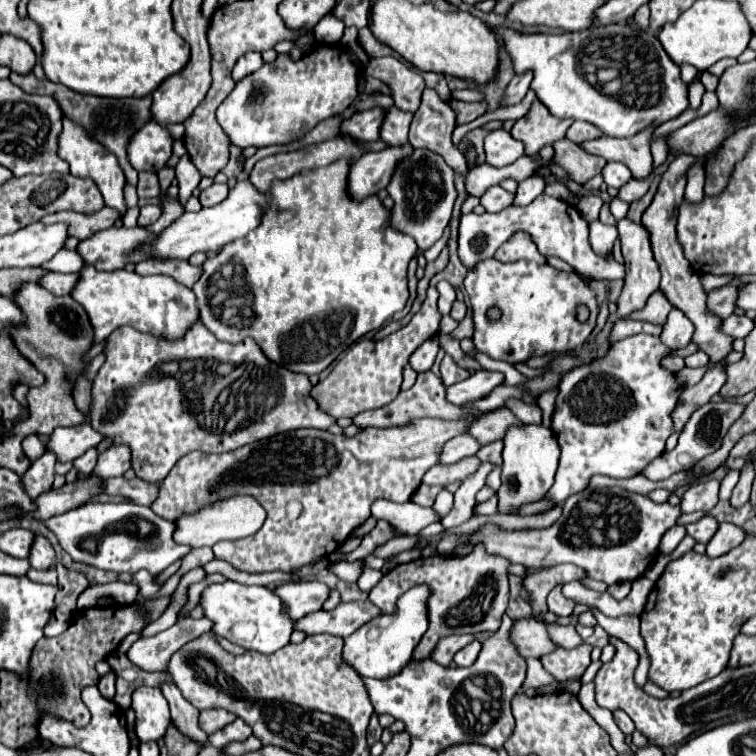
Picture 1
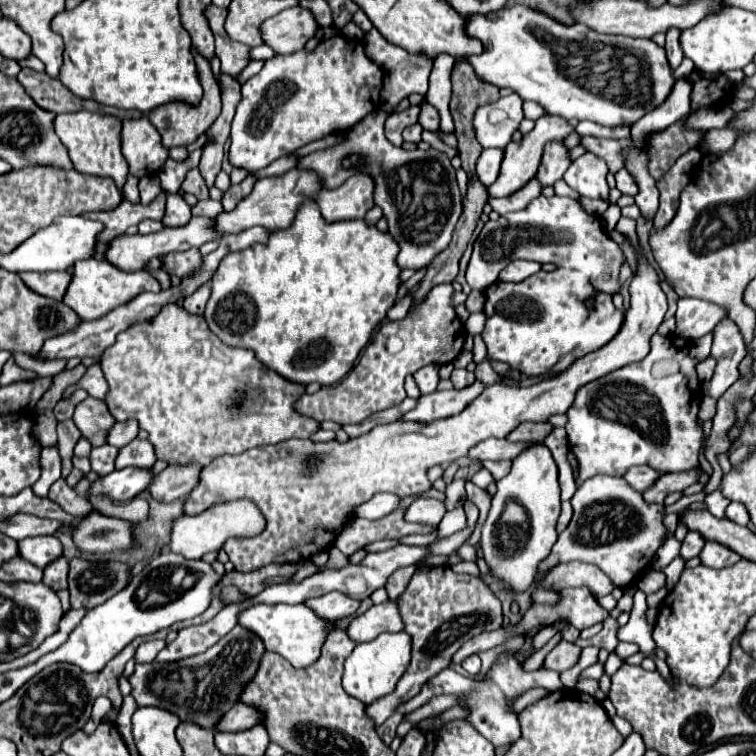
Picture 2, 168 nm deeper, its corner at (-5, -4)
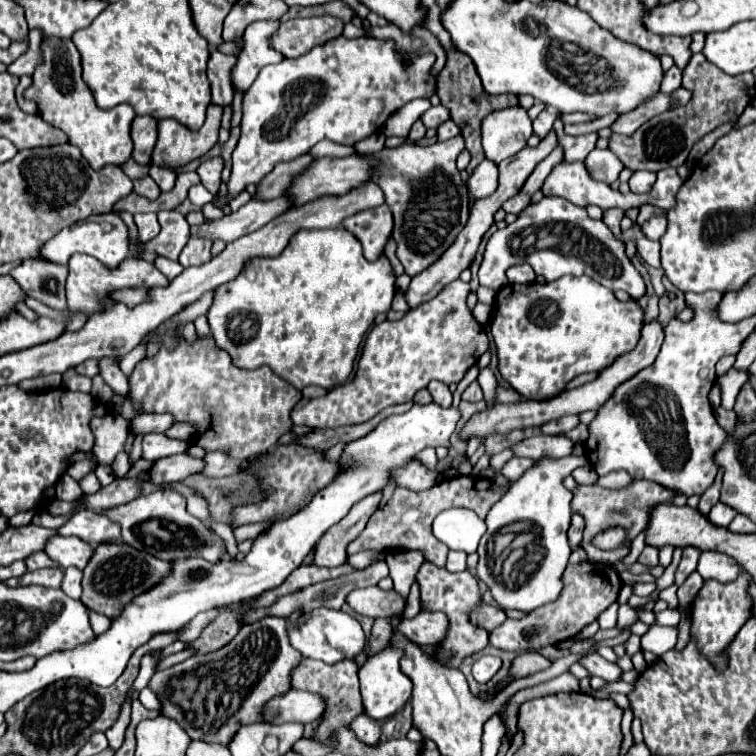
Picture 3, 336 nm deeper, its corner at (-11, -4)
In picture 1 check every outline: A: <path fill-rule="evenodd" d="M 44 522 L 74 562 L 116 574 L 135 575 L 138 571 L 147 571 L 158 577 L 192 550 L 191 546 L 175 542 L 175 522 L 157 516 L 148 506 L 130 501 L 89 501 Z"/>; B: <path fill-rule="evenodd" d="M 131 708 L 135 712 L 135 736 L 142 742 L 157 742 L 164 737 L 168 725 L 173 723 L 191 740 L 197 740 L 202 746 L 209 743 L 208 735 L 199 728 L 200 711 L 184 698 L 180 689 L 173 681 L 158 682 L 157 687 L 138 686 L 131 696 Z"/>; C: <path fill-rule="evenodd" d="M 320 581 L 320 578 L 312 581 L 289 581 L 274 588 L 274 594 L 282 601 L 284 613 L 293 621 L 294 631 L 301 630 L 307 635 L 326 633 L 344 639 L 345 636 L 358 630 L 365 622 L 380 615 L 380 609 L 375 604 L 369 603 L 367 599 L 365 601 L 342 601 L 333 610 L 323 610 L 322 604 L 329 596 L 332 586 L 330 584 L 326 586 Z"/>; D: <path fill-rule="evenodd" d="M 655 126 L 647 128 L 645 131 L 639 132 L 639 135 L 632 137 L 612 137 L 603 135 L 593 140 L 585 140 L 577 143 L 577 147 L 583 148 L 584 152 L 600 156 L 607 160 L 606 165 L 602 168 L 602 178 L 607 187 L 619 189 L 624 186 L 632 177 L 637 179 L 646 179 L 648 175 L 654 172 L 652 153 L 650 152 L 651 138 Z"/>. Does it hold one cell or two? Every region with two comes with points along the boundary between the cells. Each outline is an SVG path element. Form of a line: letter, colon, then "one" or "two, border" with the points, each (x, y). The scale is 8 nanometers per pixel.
A: one
B: two, border (158, 686), (158, 689), (167, 701), (171, 722)
C: two, border (321, 609), (309, 611), (293, 621)
D: two, border (607, 161), (619, 161), (629, 170), (632, 176)

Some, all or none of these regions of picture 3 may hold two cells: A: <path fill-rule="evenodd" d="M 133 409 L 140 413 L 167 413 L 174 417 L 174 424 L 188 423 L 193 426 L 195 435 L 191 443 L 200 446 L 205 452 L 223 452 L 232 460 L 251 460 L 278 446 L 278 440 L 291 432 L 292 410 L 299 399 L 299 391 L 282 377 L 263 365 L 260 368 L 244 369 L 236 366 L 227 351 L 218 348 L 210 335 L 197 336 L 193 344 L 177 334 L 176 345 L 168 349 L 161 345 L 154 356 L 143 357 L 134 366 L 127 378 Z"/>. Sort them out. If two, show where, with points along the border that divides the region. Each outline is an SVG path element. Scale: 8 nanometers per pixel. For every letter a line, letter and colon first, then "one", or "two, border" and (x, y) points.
A: one

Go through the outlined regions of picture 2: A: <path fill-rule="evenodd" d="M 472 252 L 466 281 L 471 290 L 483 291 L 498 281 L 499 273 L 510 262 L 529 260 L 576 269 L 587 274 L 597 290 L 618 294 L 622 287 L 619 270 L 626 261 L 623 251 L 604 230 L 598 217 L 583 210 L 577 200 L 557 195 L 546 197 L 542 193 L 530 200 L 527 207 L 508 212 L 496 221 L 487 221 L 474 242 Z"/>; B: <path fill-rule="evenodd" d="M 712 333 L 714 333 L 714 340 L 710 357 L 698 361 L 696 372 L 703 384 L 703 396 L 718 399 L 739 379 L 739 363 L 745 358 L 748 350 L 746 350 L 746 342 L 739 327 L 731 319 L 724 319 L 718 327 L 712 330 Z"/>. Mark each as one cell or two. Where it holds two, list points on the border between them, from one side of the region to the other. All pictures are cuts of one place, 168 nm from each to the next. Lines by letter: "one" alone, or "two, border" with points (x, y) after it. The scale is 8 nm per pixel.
A: one
B: two, border (710, 357), (712, 356), (716, 360), (716, 365), (712, 375), (703, 384)

